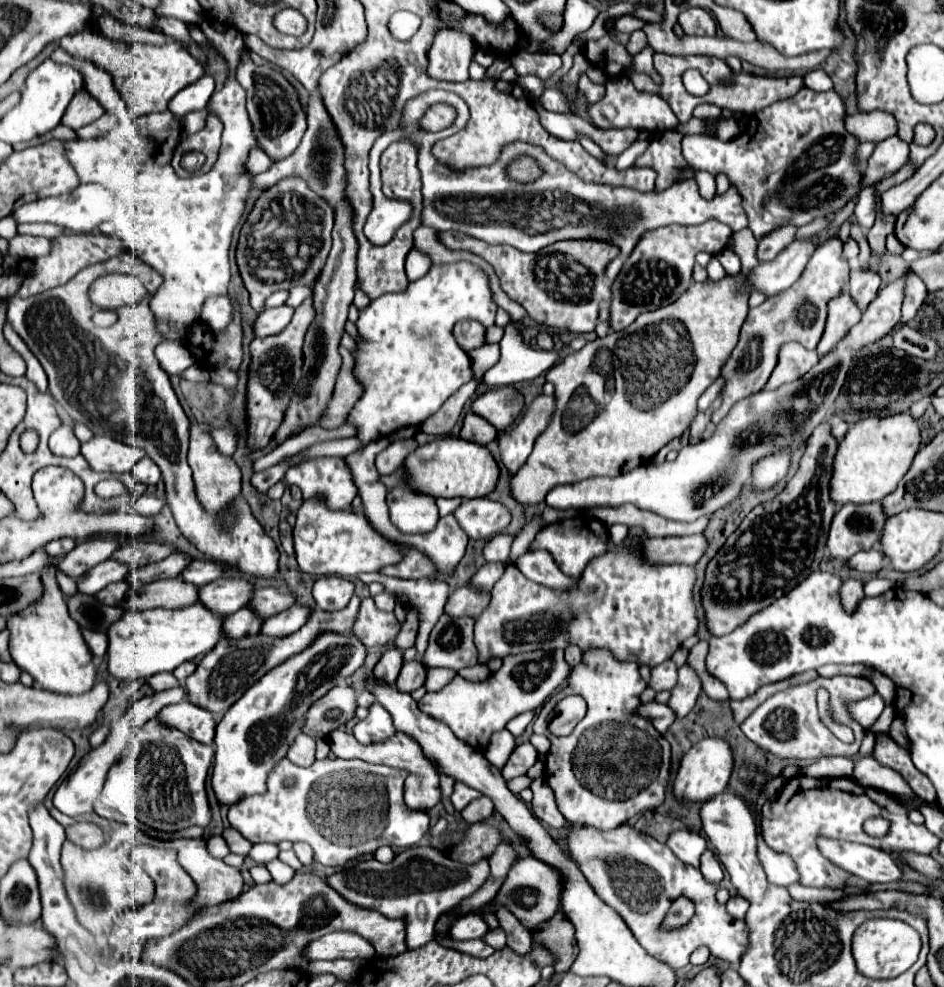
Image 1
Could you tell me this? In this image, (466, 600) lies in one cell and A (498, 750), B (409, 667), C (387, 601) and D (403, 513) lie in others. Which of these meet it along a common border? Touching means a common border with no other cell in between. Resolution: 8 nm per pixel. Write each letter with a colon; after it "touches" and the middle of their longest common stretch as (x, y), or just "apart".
A: apart
B: apart
C: apart
D: apart

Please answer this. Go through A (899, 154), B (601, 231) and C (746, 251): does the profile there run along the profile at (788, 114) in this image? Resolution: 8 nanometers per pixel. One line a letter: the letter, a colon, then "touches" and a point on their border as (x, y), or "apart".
A: touches (863, 177)
B: touches (741, 203)
C: touches (753, 233)

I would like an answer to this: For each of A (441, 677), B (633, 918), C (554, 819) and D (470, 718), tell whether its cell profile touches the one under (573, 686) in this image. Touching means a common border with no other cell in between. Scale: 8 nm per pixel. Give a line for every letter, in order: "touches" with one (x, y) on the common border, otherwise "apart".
A: apart
B: touches (600, 828)
C: touches (556, 802)
D: touches (554, 692)

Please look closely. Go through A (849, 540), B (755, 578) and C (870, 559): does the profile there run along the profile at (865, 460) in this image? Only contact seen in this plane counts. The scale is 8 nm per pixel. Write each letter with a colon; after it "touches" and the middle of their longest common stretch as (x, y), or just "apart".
A: touches (860, 503)
B: touches (831, 477)
C: apart

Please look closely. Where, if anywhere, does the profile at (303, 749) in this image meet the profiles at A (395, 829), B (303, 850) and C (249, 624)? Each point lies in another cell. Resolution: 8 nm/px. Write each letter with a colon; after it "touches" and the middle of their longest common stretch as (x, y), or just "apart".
A: touches (298, 764)
B: apart
C: apart

